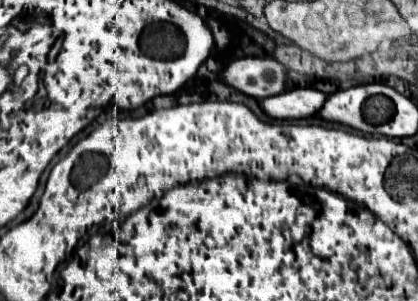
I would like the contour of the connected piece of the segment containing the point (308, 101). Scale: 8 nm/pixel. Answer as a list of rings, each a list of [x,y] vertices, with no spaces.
[[[292,89],[282,95],[266,97],[260,101],[260,107],[272,119],[300,119],[314,115],[324,101],[326,95],[316,89]]]

